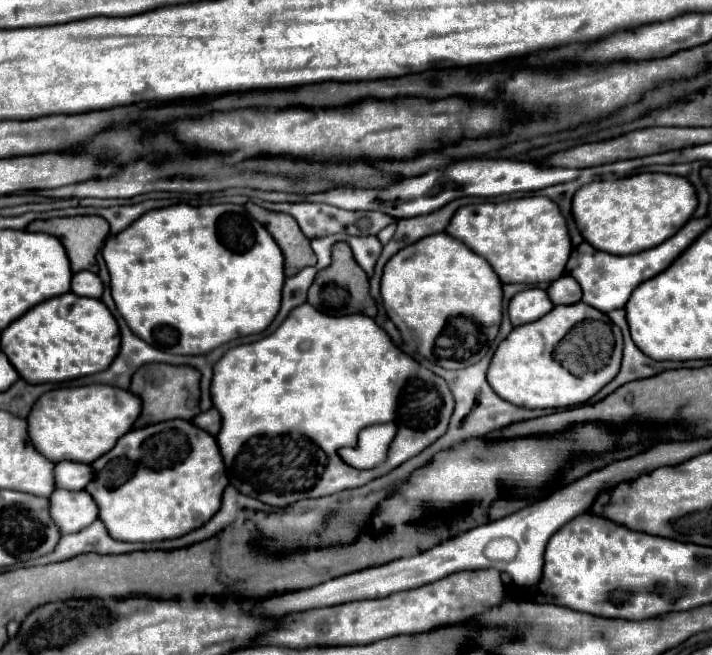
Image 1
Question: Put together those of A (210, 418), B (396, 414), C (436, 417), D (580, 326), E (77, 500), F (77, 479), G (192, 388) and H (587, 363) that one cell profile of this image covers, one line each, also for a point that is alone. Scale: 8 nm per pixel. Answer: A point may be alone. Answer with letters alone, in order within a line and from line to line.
A
B C
D H
E
F
G

